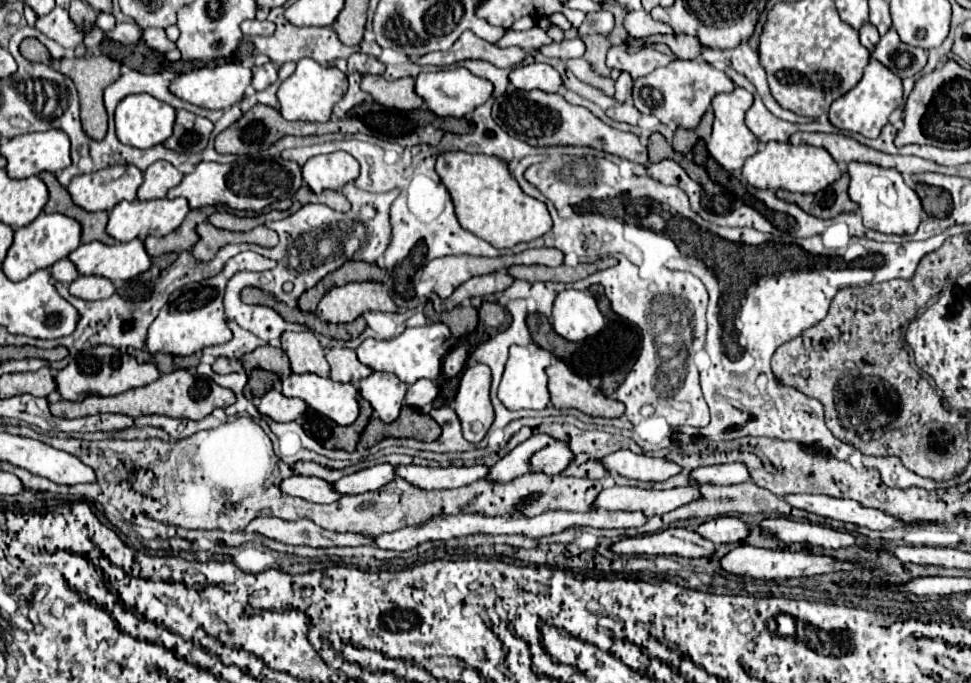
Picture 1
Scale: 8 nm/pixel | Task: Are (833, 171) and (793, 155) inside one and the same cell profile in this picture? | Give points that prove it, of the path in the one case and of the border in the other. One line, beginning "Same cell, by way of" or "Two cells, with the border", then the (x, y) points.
Same cell, by way of (813, 162)

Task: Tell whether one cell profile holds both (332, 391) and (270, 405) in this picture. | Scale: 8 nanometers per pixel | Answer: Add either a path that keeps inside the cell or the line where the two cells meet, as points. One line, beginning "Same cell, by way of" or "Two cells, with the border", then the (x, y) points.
Two cells, with the border (280, 389), (287, 398), (300, 398), (303, 402), (306, 402), (309, 408)

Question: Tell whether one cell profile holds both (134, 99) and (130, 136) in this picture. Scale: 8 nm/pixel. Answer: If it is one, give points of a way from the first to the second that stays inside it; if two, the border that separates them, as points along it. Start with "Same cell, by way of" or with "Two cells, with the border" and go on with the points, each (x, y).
Same cell, by way of (134, 133)

